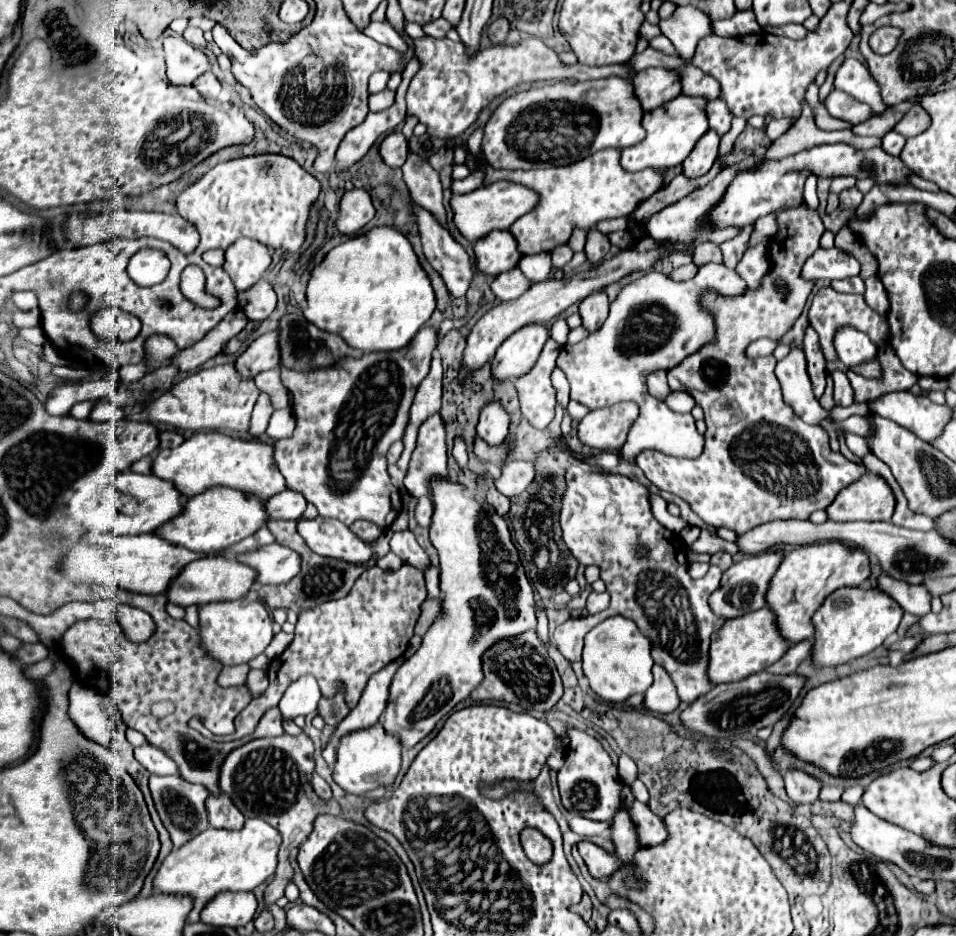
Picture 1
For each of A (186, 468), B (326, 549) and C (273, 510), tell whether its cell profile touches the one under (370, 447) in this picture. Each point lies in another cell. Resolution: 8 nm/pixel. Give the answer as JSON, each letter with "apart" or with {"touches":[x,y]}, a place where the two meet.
{"A":{"touches":[276,464]},"B":{"touches":[334,519]},"C":{"touches":[297,492]}}

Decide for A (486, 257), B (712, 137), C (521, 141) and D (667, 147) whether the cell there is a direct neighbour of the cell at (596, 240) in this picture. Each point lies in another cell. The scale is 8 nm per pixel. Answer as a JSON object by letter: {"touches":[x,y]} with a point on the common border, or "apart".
{"A":"apart","B":"apart","C":"apart","D":"apart"}

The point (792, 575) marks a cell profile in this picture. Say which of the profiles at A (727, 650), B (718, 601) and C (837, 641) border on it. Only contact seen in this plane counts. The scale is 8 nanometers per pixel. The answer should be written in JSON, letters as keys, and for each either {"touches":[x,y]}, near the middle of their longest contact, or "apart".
{"A":{"touches":[776,625]},"B":{"touches":[771,577]},"C":{"touches":[825,599]}}

